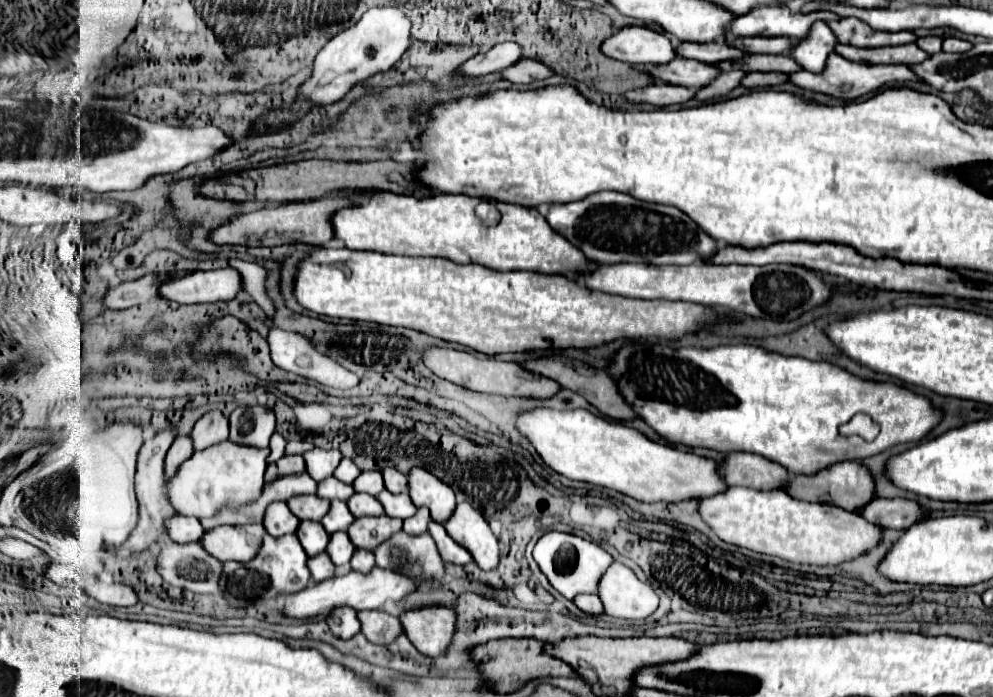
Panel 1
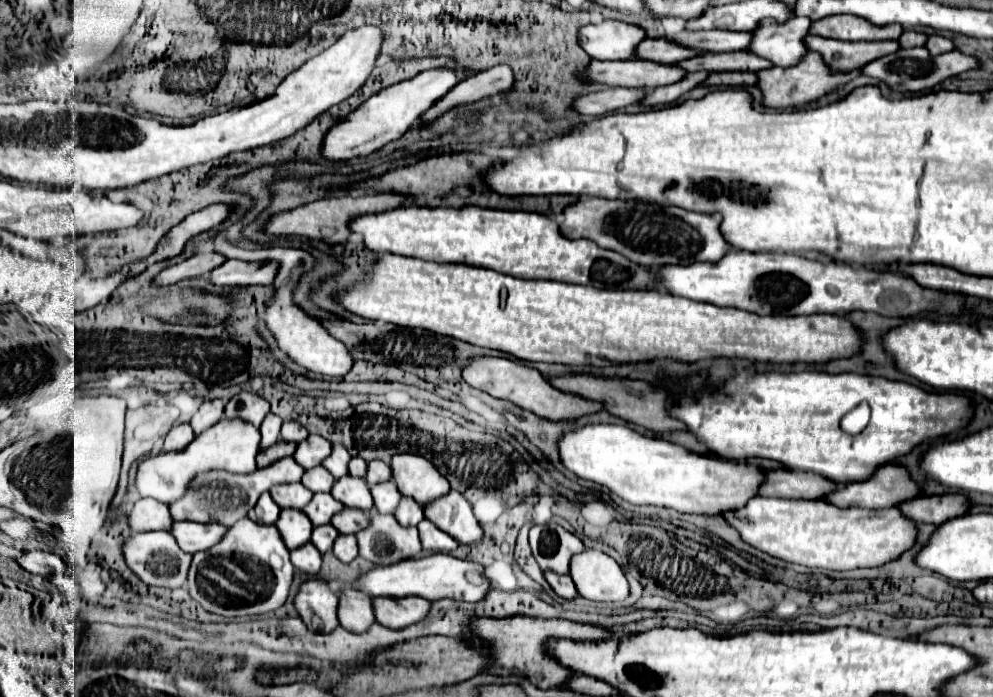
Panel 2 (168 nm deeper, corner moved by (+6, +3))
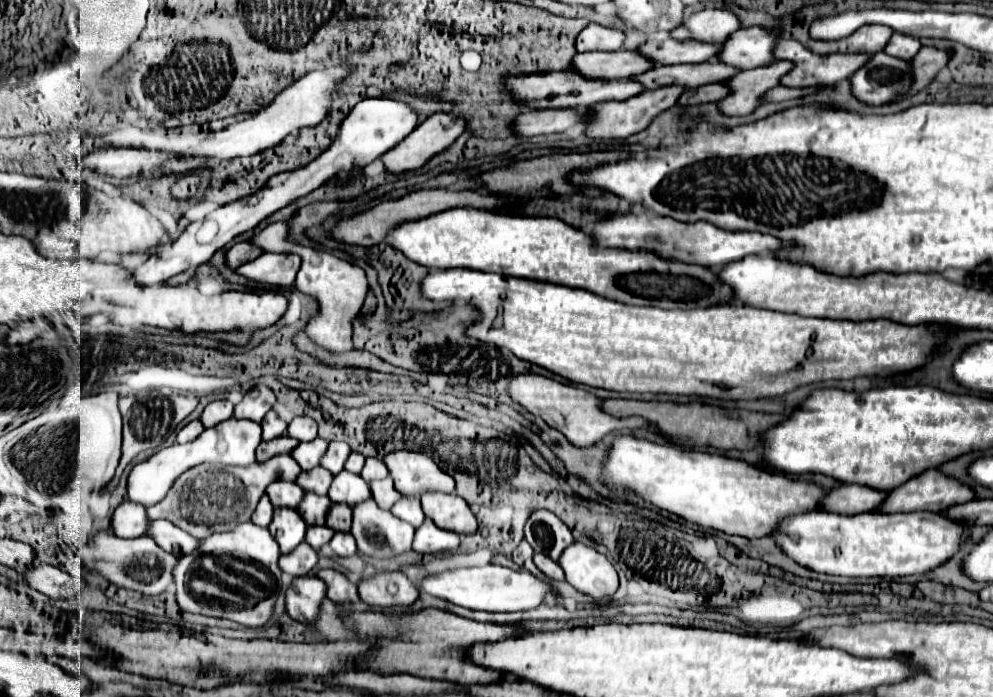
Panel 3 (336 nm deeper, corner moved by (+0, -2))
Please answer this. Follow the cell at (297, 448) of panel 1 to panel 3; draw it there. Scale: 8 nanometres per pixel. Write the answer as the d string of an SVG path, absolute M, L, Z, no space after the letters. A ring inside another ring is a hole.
M295 417L287 427L287 435L295 437L299 441L315 439L317 437L317 423L311 417Z

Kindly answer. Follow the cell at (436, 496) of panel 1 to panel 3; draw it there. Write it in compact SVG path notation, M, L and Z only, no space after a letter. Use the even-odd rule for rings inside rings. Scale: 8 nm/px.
M393 451L385 455L385 465L391 471L391 477L395 481L395 489L401 495L419 497L427 491L439 491L439 493L453 493L455 481L451 475L441 471L431 457L425 453L413 453L413 451Z

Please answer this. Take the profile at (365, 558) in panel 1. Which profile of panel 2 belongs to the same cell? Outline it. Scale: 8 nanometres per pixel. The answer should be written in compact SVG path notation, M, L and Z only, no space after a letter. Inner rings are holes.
M337 536L337 542L333 544L333 554L341 560L341 562L351 562L357 558L357 540L355 536Z

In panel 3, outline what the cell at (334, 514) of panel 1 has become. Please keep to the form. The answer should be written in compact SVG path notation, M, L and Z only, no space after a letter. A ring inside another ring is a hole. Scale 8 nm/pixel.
M307 493L307 499L303 499L303 507L299 507L299 513L309 525L325 525L331 505L331 499Z

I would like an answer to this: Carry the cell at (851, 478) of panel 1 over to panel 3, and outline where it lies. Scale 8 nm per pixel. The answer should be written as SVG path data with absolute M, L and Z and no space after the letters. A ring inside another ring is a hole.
M927 469L921 475L911 477L903 485L895 487L893 491L887 493L885 501L877 507L881 513L911 513L911 511L943 511L945 507L957 505L957 503L967 503L973 499L973 491L959 481L945 477L939 469Z

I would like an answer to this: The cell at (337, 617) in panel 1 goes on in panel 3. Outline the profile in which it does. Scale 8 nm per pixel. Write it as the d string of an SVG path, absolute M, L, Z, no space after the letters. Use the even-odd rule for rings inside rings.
M315 575L297 577L287 589L287 613L301 623L313 623L327 599L327 583Z

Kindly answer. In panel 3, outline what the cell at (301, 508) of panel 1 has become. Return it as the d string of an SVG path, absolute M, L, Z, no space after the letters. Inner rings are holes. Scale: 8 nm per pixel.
M275 481L271 487L267 487L267 495L275 507L291 507L297 509L299 503L305 497L305 491L297 483L287 481Z

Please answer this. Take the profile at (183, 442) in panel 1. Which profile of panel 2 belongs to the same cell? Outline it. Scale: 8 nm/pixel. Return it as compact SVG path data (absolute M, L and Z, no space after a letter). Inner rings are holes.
M179 424L179 426L175 426L175 428L167 434L163 450L165 450L165 452L181 450L181 448L185 448L193 438L195 438L195 434L193 434L191 426L189 426L189 424Z

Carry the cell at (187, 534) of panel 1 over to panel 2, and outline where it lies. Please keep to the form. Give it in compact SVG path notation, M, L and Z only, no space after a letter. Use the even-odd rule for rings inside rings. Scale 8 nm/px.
M139 498L129 512L129 526L133 532L149 532L149 530L169 530L171 514L167 504L161 504L153 498Z

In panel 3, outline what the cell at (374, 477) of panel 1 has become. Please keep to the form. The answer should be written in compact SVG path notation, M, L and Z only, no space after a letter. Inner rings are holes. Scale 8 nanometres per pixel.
M353 453L349 459L347 459L347 463L345 463L345 469L349 471L349 473L361 473L361 469L363 469L363 465L365 465L365 457L361 455L361 453Z

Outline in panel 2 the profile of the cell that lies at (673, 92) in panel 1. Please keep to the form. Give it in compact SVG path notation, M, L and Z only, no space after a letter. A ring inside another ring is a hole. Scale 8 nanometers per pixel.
M603 88L603 90L591 90L587 94L581 94L573 100L571 108L579 114L589 116L603 116L617 108L629 106L639 102L645 96L639 88Z

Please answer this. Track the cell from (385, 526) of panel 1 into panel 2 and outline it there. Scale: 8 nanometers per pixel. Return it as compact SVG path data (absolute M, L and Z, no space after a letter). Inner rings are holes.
M343 508L341 514L333 516L331 526L335 526L335 530L339 530L339 534L355 534L357 530L365 528L369 524L369 516L363 510L355 510L355 508Z

